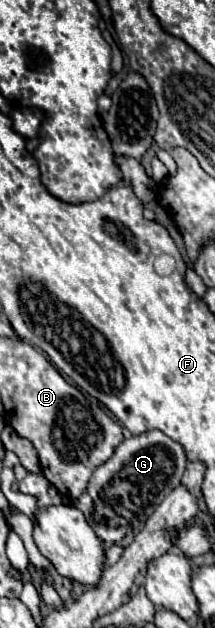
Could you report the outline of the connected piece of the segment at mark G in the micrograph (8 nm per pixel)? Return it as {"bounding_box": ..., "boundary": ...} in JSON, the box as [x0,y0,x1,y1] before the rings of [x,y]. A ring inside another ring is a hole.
{"bounding_box":[70,430,188,544],"boundary":[[[148,430],[140,436],[124,440],[110,460],[94,470],[84,494],[70,500],[70,504],[84,514],[86,522],[102,542],[124,544],[130,536],[144,528],[156,506],[170,490],[174,490],[174,486],[180,484],[186,462],[188,458],[180,442],[160,430]]]}

